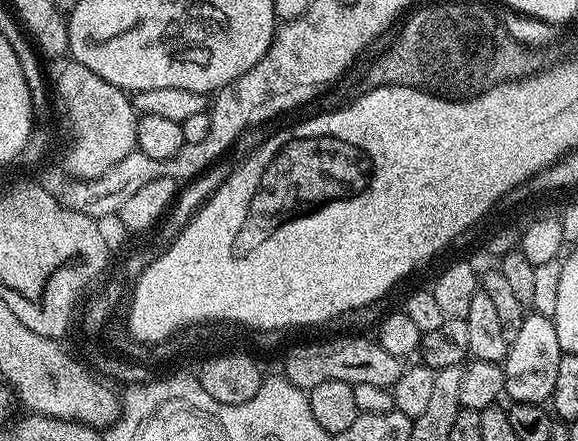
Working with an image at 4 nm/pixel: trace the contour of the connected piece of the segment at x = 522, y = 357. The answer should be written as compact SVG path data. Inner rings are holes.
M535 313L525 314L518 337L510 340L508 352L502 364L504 368L504 395L512 403L547 404L552 398L558 381L558 365L561 357L558 345L558 329L551 318Z

